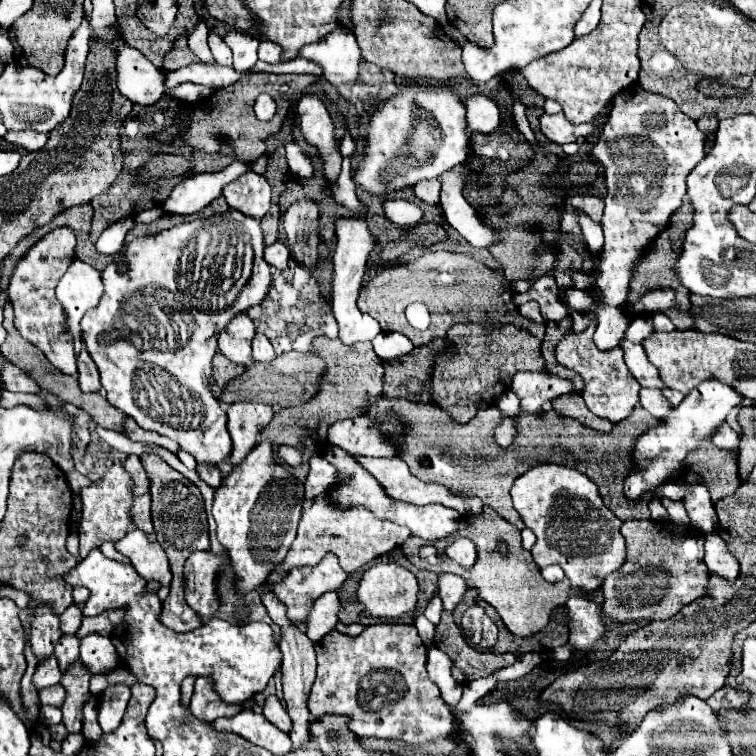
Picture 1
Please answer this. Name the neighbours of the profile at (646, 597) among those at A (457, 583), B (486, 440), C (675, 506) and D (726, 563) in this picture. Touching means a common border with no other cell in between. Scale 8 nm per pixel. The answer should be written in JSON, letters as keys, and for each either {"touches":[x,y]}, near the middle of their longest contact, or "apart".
{"A":"apart","B":{"touches":[636,518]},"C":{"touches":[677,524]},"D":{"touches":[704,555]}}

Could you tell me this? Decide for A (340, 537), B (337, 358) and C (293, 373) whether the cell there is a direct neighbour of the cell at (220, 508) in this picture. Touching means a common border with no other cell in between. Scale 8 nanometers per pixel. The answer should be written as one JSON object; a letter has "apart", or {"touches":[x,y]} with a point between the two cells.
{"A":{"touches":[292,542]},"B":{"touches":[267,440]},"C":"apart"}

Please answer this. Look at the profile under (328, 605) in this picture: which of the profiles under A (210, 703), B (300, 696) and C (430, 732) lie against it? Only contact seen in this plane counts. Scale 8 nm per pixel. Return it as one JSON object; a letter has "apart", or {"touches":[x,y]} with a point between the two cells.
{"A":"apart","B":{"touches":[310,638]},"C":{"touches":[325,634]}}

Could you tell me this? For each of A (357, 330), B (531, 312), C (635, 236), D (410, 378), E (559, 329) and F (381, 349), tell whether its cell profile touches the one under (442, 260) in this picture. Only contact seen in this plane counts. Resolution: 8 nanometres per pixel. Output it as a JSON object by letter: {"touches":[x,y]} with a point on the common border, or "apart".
{"A":{"touches":[365,312]},"B":{"touches":[527,318]},"C":"apart","D":{"touches":[429,341]},"E":{"touches":[544,332]},"F":{"touches":[400,333]}}

